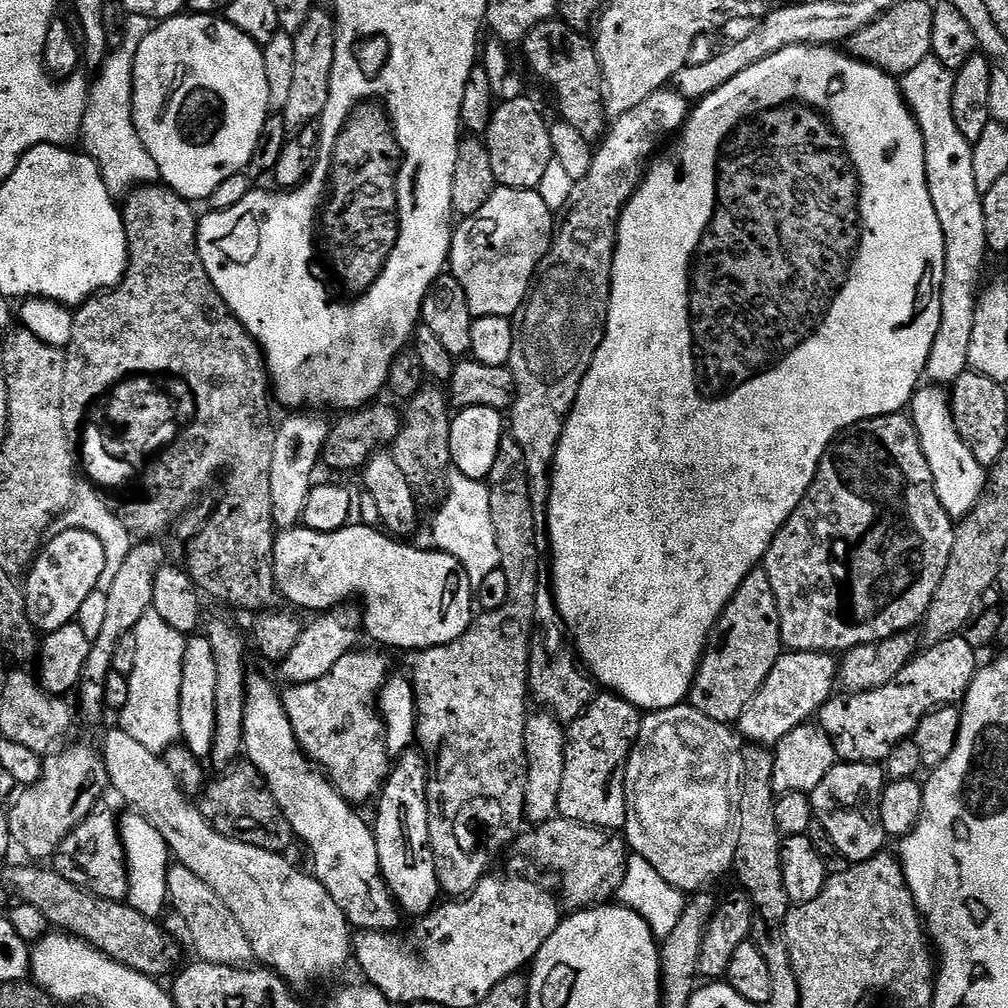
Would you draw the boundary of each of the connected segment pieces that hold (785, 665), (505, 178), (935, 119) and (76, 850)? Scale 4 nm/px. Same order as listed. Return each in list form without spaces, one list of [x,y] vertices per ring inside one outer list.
[[[781,651],[770,678],[762,682],[762,690],[754,694],[738,721],[739,735],[753,744],[775,746],[790,730],[809,723],[837,688],[838,660],[833,653]]]
[[[516,96],[505,104],[495,105],[486,133],[491,169],[497,185],[502,188],[539,189],[546,166],[554,159],[550,146],[550,124],[544,121],[540,108],[524,96]]]
[[[934,55],[928,56],[914,70],[899,77],[900,92],[904,101],[912,111],[912,117],[918,122],[922,142],[926,150],[926,182],[930,190],[930,202],[934,202],[934,214],[938,214],[938,222],[944,235],[944,277],[942,278],[942,322],[938,322],[938,334],[934,334],[934,346],[930,346],[930,358],[926,362],[924,372],[933,385],[950,386],[963,372],[969,371],[970,338],[974,331],[974,314],[980,284],[980,270],[984,266],[984,256],[989,255],[986,242],[986,218],[982,218],[982,202],[984,197],[974,182],[973,141],[962,138],[962,130],[958,130],[958,122],[954,122],[952,109],[953,69],[942,66]]]
[[[107,802],[96,804],[82,823],[60,843],[54,857],[54,868],[87,892],[107,900],[127,901],[128,860],[124,857],[124,844],[120,840],[117,813],[112,813]]]

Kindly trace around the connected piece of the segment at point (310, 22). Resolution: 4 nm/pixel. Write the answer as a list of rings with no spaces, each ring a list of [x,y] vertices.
[[[323,7],[313,8],[310,18],[306,18],[302,30],[294,33],[294,78],[290,98],[286,101],[283,118],[289,133],[296,134],[307,124],[315,125],[326,110],[330,98],[330,82],[334,70],[334,50],[336,49],[336,18],[331,11],[323,12]]]

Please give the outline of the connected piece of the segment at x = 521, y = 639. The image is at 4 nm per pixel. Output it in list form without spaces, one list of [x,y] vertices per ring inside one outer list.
[[[505,434],[500,443],[498,458],[494,458],[494,470],[490,470],[486,481],[490,494],[491,517],[494,520],[495,537],[498,538],[498,549],[501,554],[500,569],[506,574],[508,583],[508,597],[500,608],[489,608],[481,611],[472,621],[472,625],[464,631],[454,642],[439,644],[433,648],[416,650],[408,660],[410,679],[415,687],[416,710],[418,713],[418,744],[425,757],[430,761],[428,770],[428,825],[430,826],[430,846],[434,854],[434,866],[438,870],[440,891],[448,898],[463,898],[473,892],[483,876],[489,875],[496,855],[503,848],[511,849],[515,845],[522,829],[526,824],[524,803],[526,802],[526,778],[528,777],[528,763],[526,762],[526,722],[530,715],[530,693],[528,691],[528,659],[530,650],[534,647],[534,629],[536,627],[536,603],[538,590],[542,587],[540,580],[540,532],[536,529],[538,514],[534,510],[534,502],[530,498],[528,485],[528,471],[526,470],[526,454],[522,454],[522,446],[515,437]]]

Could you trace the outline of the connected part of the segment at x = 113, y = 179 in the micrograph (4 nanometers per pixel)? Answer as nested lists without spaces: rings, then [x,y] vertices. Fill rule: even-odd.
[[[129,15],[124,27],[122,46],[111,49],[104,64],[95,73],[88,93],[88,105],[80,127],[83,151],[94,160],[101,172],[102,181],[115,198],[124,198],[141,186],[152,186],[160,180],[160,171],[150,158],[150,150],[142,142],[132,113],[134,98],[134,58],[142,38],[150,34],[154,22],[149,16]]]

